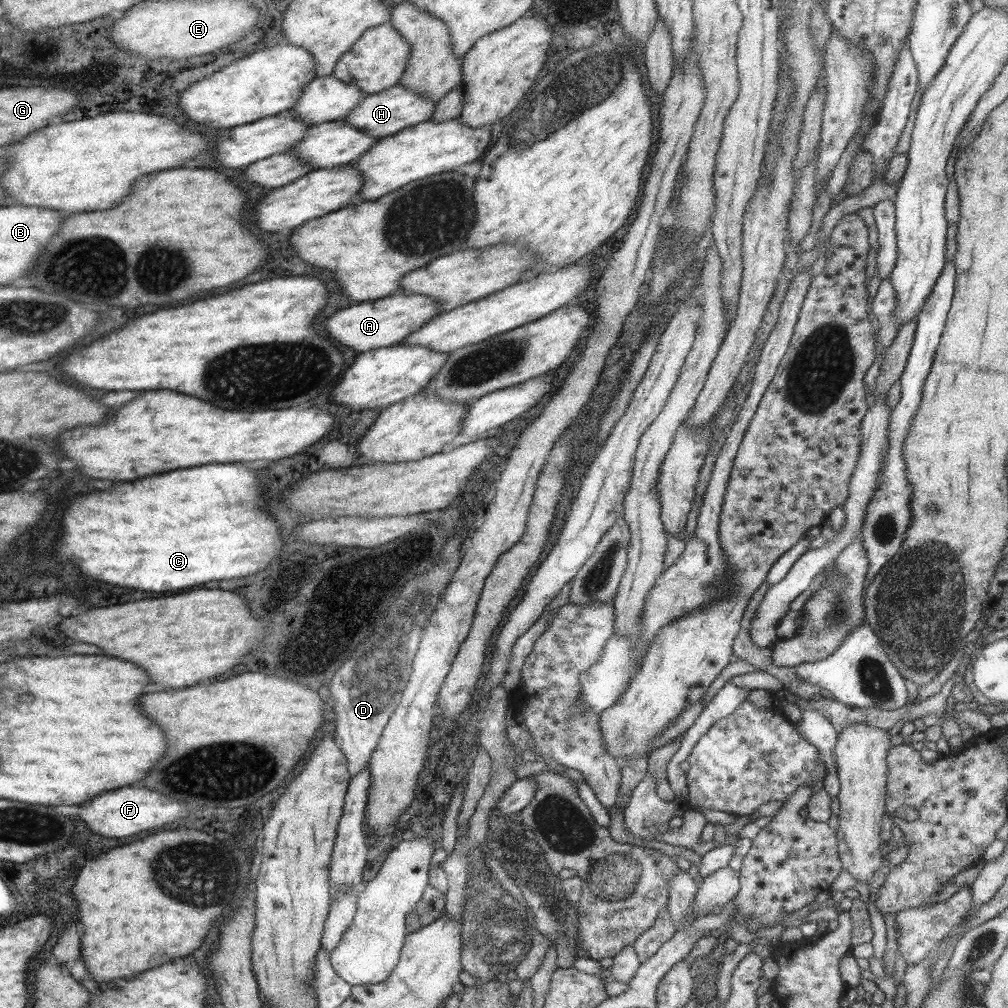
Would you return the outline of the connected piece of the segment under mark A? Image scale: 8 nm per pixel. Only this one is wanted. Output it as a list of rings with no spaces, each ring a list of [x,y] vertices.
[[[398,291],[393,294],[393,298],[387,296],[375,302],[361,302],[335,312],[329,320],[325,320],[325,330],[343,346],[353,348],[355,352],[365,352],[402,342],[407,334],[419,330],[439,314],[439,303],[433,297]]]

